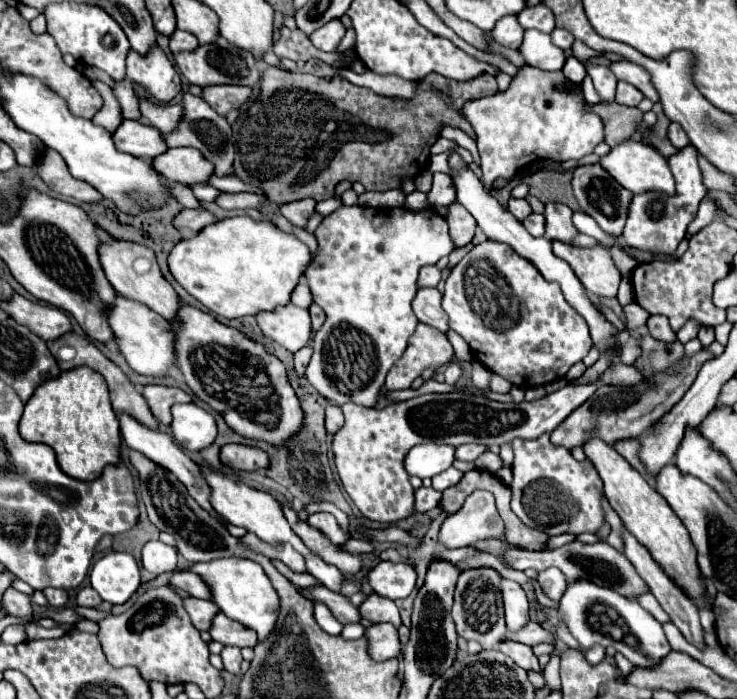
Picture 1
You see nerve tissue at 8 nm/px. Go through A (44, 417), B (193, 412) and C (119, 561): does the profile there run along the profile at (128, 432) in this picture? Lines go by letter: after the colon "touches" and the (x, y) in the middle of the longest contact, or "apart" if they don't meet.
A: touches (119, 425)
B: touches (179, 445)
C: apart

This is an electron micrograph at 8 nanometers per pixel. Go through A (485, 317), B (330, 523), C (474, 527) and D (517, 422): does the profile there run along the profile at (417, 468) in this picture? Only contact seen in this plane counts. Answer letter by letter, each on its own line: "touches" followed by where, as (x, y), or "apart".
A: apart
B: apart
C: apart
D: touches (420, 444)

